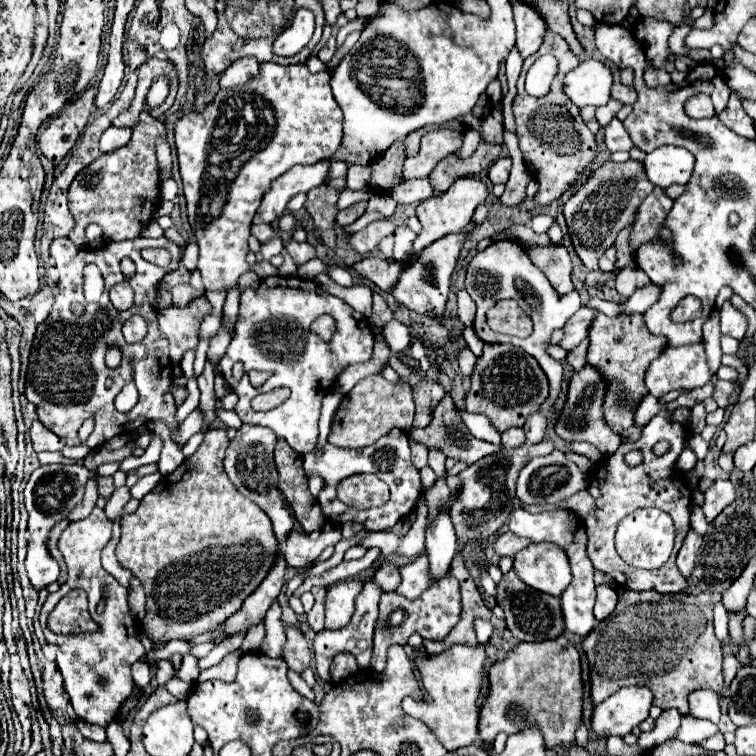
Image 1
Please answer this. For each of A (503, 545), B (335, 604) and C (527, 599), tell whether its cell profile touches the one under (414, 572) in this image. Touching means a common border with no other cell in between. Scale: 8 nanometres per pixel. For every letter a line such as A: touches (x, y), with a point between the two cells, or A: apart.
A: apart
B: apart
C: apart

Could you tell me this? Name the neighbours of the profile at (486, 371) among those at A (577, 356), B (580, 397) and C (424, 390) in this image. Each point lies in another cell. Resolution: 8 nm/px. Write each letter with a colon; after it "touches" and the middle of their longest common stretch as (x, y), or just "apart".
A: apart
B: apart
C: apart

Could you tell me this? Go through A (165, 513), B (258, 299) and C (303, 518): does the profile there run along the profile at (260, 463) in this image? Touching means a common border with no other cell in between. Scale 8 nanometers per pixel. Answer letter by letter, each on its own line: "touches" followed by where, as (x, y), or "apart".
A: touches (248, 498)
B: touches (262, 426)
C: touches (277, 485)

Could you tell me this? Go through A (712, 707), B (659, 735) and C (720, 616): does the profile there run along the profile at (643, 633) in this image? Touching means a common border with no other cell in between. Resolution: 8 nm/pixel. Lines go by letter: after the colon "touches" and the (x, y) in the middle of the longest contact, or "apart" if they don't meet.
A: touches (705, 688)
B: touches (675, 709)
C: touches (713, 624)

